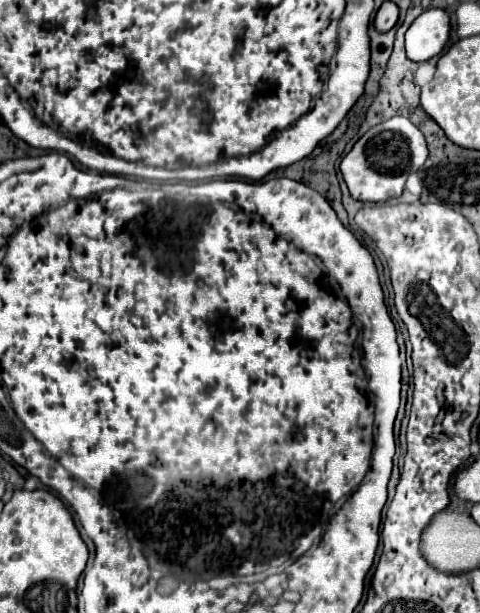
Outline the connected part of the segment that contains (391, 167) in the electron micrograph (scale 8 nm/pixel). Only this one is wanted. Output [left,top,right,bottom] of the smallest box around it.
[341,117,427,201]

